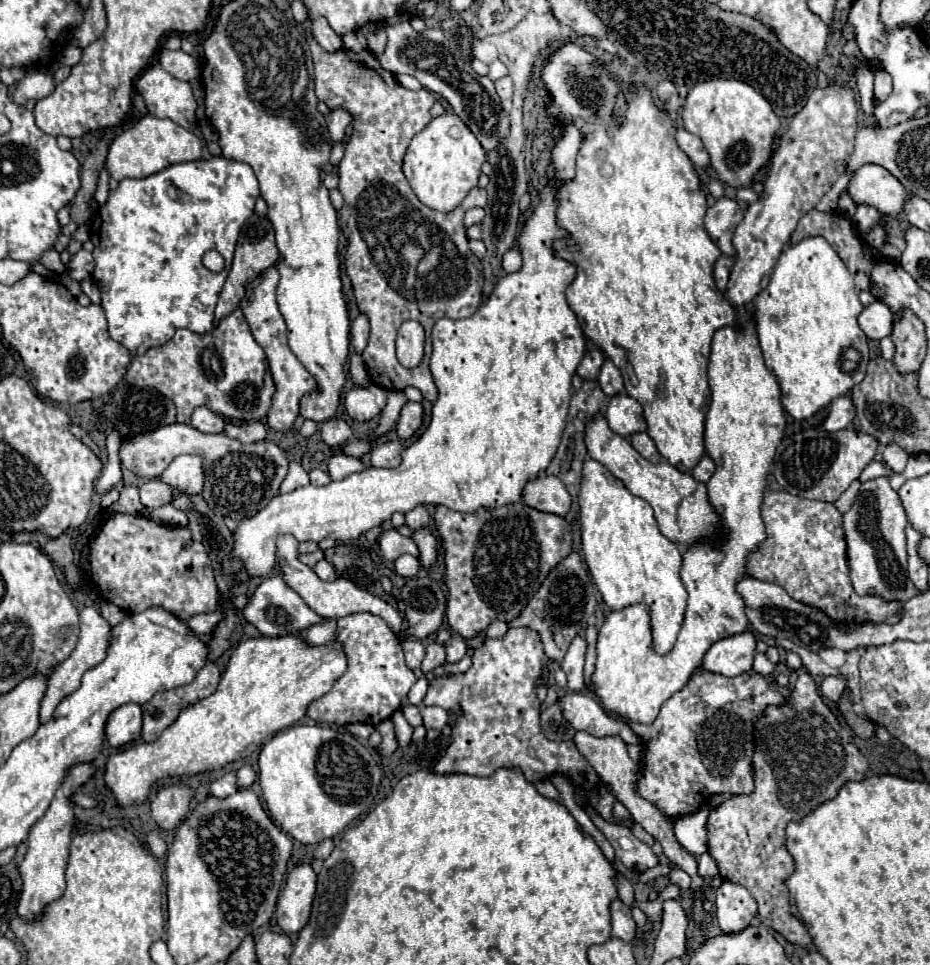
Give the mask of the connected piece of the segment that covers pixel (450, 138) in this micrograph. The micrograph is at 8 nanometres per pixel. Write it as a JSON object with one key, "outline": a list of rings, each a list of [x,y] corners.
{"outline":[[[444,113],[428,123],[420,135],[416,135],[404,157],[404,175],[416,193],[416,197],[430,209],[450,213],[454,211],[468,191],[478,185],[480,167],[486,161],[486,151],[480,141],[464,127],[458,115]]]}

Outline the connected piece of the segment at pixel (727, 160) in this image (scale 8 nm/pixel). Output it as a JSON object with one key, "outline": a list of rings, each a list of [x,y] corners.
{"outline":[[[710,79],[696,83],[684,103],[684,127],[698,135],[710,155],[718,179],[730,187],[748,187],[754,175],[772,157],[772,143],[780,121],[770,103],[748,83],[736,79]]]}

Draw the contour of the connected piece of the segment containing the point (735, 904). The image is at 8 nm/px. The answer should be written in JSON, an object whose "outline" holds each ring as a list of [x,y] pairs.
{"outline":[[[722,881],[714,893],[716,921],[724,933],[740,933],[758,917],[758,903],[752,893],[736,883]]]}

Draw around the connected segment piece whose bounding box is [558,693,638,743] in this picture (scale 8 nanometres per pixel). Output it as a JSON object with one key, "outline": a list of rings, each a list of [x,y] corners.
{"outline":[[[566,693],[558,699],[566,719],[576,731],[588,731],[594,737],[618,735],[626,743],[638,743],[638,735],[620,719],[606,713],[602,703],[586,693]]]}

